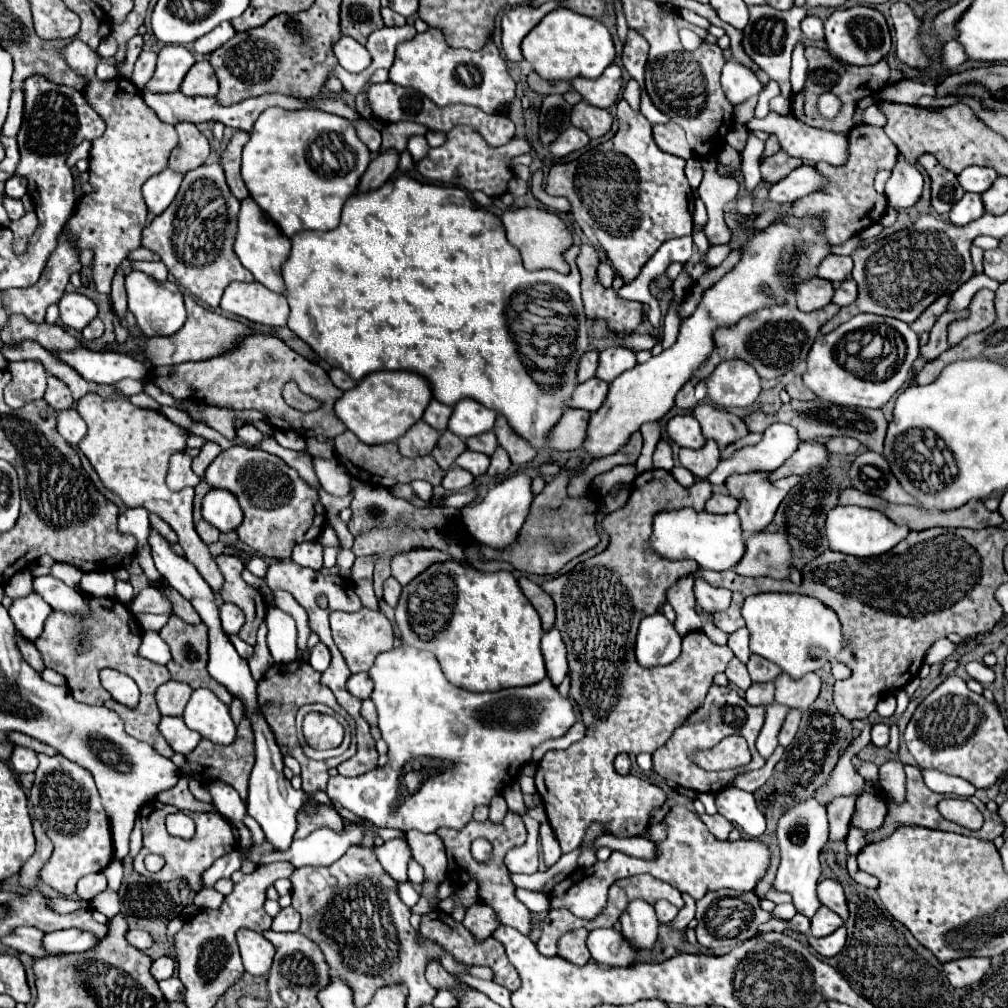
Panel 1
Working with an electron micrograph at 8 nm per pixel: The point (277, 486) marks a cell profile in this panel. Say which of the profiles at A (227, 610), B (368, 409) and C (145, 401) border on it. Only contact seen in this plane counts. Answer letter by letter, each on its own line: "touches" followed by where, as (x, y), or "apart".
A: apart
B: apart
C: apart

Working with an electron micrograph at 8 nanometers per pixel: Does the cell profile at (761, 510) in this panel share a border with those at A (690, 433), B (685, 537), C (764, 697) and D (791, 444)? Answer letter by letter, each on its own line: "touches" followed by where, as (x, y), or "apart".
A: apart
B: touches (740, 523)
C: apart
D: touches (745, 472)

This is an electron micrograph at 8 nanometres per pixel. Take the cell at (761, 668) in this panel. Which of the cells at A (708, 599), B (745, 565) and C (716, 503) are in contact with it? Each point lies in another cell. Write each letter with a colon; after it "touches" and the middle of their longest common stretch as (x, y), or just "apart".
A: apart
B: apart
C: apart

